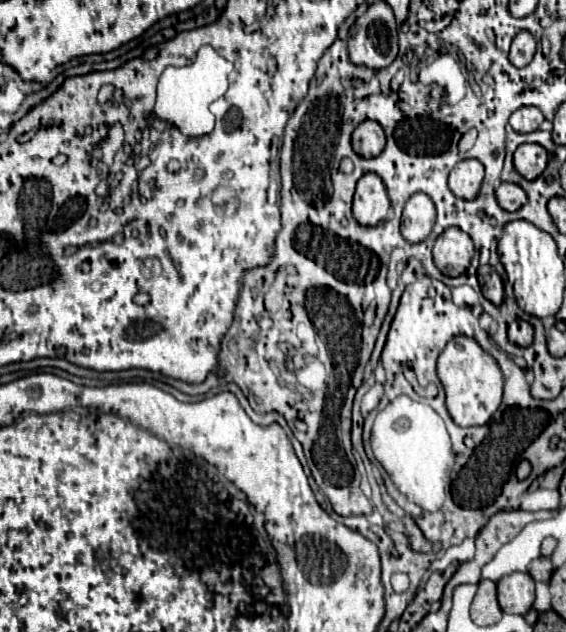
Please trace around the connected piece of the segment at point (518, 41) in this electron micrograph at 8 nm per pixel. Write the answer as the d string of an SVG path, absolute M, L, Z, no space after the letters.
M521 31L513 43L511 43L511 51L509 51L509 61L515 65L515 67L525 67L531 63L533 55L535 55L535 49L537 49L537 41L535 37L529 33L529 31Z

